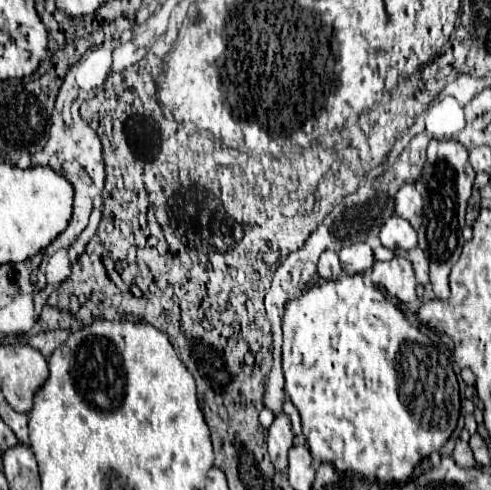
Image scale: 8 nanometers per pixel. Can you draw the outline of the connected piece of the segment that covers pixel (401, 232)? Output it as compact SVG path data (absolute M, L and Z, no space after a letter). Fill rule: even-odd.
M393 215L391 219L385 221L381 227L381 245L391 249L391 251L409 251L417 247L417 233L415 229L401 217Z

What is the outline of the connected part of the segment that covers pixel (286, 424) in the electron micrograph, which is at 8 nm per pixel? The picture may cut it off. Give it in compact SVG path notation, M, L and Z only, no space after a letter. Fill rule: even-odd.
M281 413L275 417L273 425L267 429L267 445L273 465L283 471L287 467L287 451L293 445L293 431L289 415Z

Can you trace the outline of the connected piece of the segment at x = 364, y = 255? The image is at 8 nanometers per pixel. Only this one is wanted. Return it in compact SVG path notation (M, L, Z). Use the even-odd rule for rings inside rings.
M353 243L351 247L343 247L339 251L339 261L345 273L355 275L355 273L365 273L373 267L373 251L367 243Z

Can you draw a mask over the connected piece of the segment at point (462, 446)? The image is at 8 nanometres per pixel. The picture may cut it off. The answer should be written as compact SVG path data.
M457 439L455 451L453 451L453 459L455 459L455 463L459 463L461 467L473 467L473 465L475 465L475 459L473 459L471 447L469 447L467 443L463 443L461 439Z

